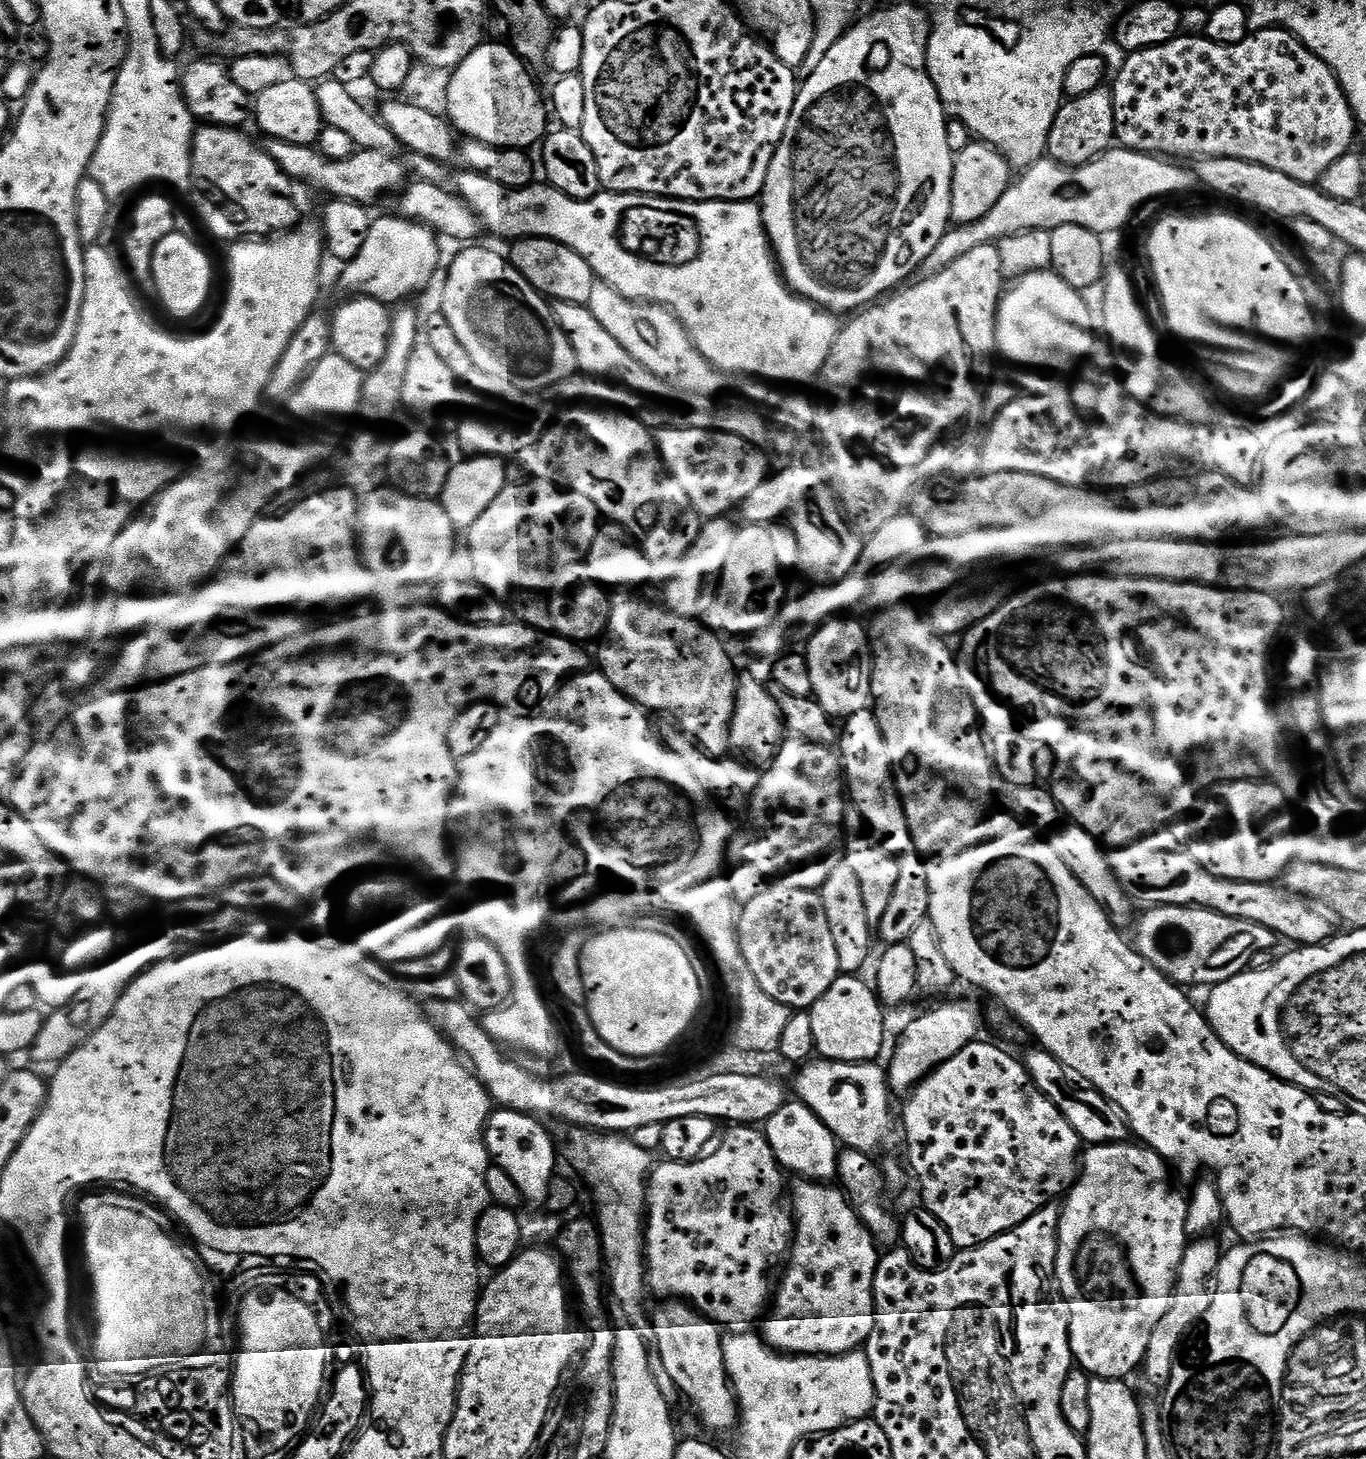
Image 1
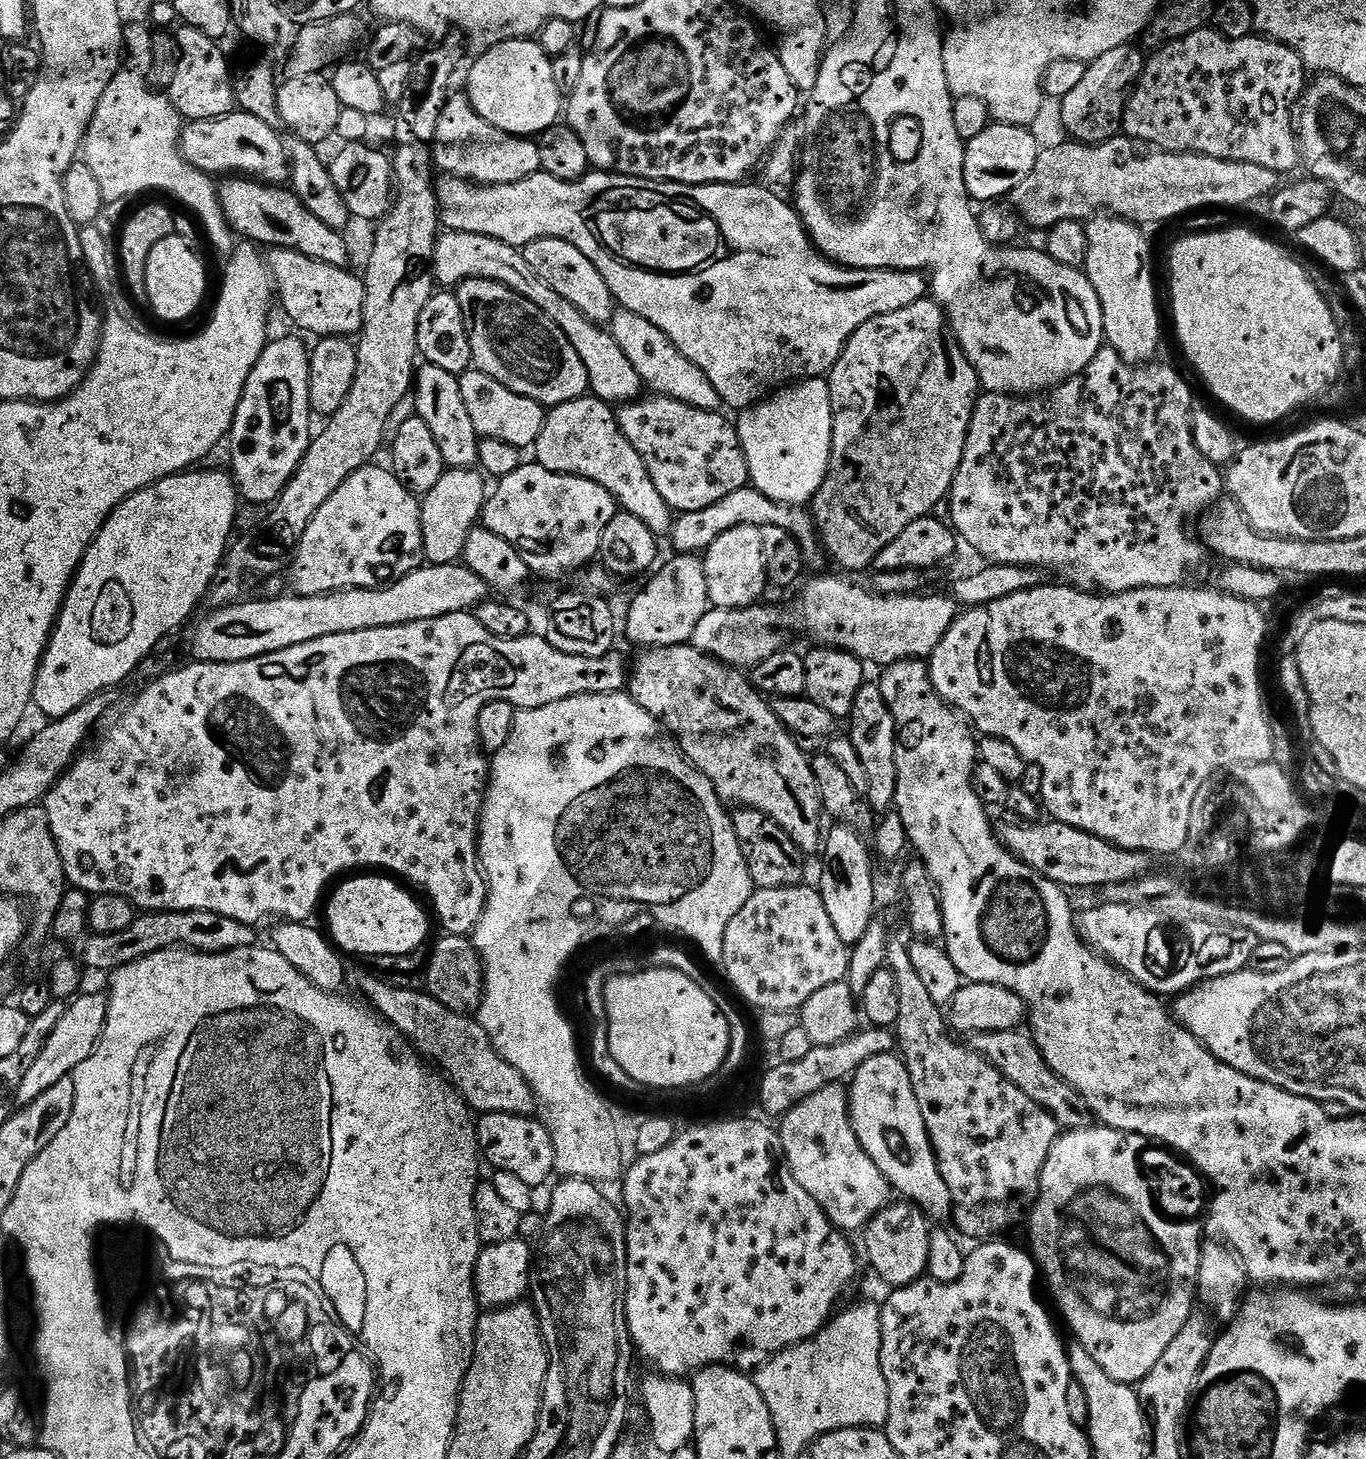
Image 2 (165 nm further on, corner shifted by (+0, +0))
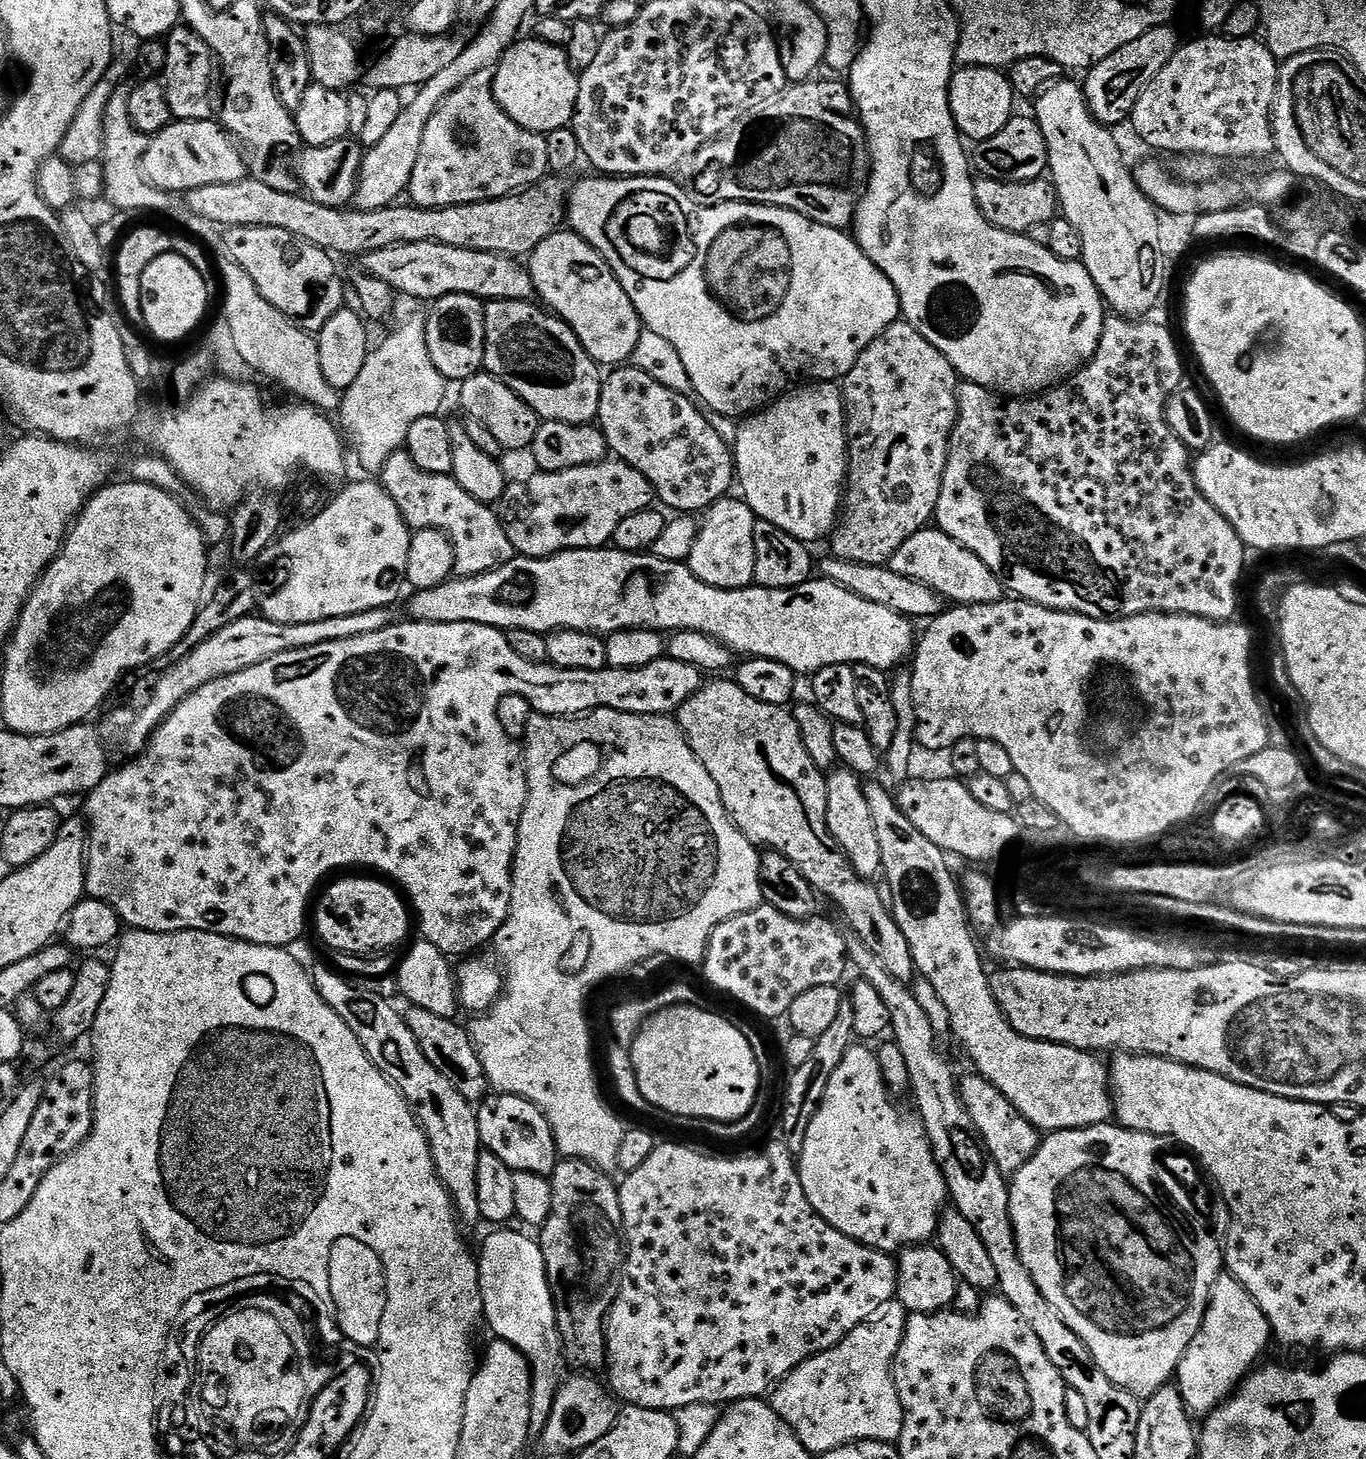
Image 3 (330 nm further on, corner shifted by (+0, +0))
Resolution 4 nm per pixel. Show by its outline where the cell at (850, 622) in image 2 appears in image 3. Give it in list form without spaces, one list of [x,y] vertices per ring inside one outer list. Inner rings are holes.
[[[615,546],[571,548],[569,552],[557,552],[542,560],[517,555],[515,560],[489,572],[453,578],[442,586],[413,591],[411,595],[408,612],[413,621],[426,620],[429,624],[474,622],[508,632],[534,630],[545,634],[562,628],[593,634],[611,634],[635,628],[648,628],[661,634],[690,630],[714,638],[741,657],[770,658],[774,662],[782,662],[782,666],[790,666],[790,670],[797,674],[811,674],[835,664],[865,664],[892,670],[900,666],[895,664],[902,663],[904,659],[907,661],[914,652],[914,624],[909,617],[886,610],[886,606],[878,606],[878,602],[870,602],[829,580],[813,578],[802,586],[786,590],[759,586],[715,588],[696,577],[687,563],[670,562],[651,554],[623,552]]]

